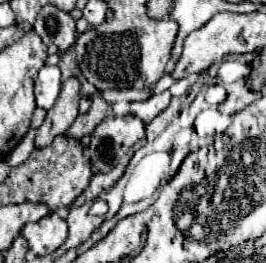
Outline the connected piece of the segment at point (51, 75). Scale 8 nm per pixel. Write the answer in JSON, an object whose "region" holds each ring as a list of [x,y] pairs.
{"region":[[[45,65],[39,71],[37,79],[35,79],[37,107],[49,111],[55,105],[55,99],[59,95],[59,87],[61,87],[61,71],[59,71],[59,67]]]}

